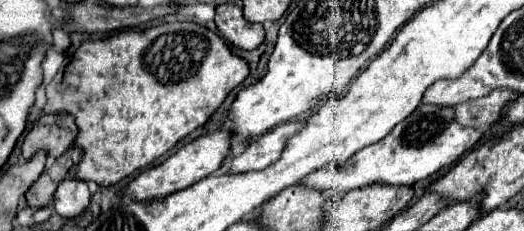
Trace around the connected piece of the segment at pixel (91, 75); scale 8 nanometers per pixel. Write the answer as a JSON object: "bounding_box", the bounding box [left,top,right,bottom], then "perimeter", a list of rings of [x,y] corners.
{"bounding_box":[45,22,249,186],"perimeter":[[[193,22],[159,24],[149,30],[121,30],[109,38],[85,40],[73,52],[61,78],[47,84],[45,112],[67,112],[75,116],[79,134],[75,144],[83,148],[83,160],[71,168],[71,176],[93,180],[101,186],[145,168],[181,138],[207,122],[225,96],[249,76],[249,64],[231,52],[223,38]]]}

